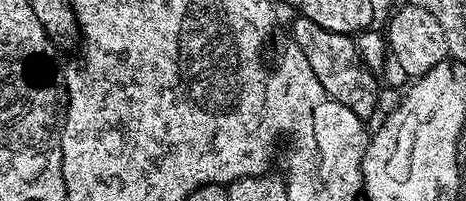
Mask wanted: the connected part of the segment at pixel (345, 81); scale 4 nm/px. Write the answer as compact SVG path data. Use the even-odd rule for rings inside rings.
M298 17L295 20L293 46L298 47L304 57L308 57L308 65L312 65L316 81L320 81L320 85L324 85L329 95L340 101L340 105L348 105L348 109L352 109L356 117L370 121L378 111L380 83L375 72L361 59L355 40L348 35L332 33L332 29L324 29L311 19Z

